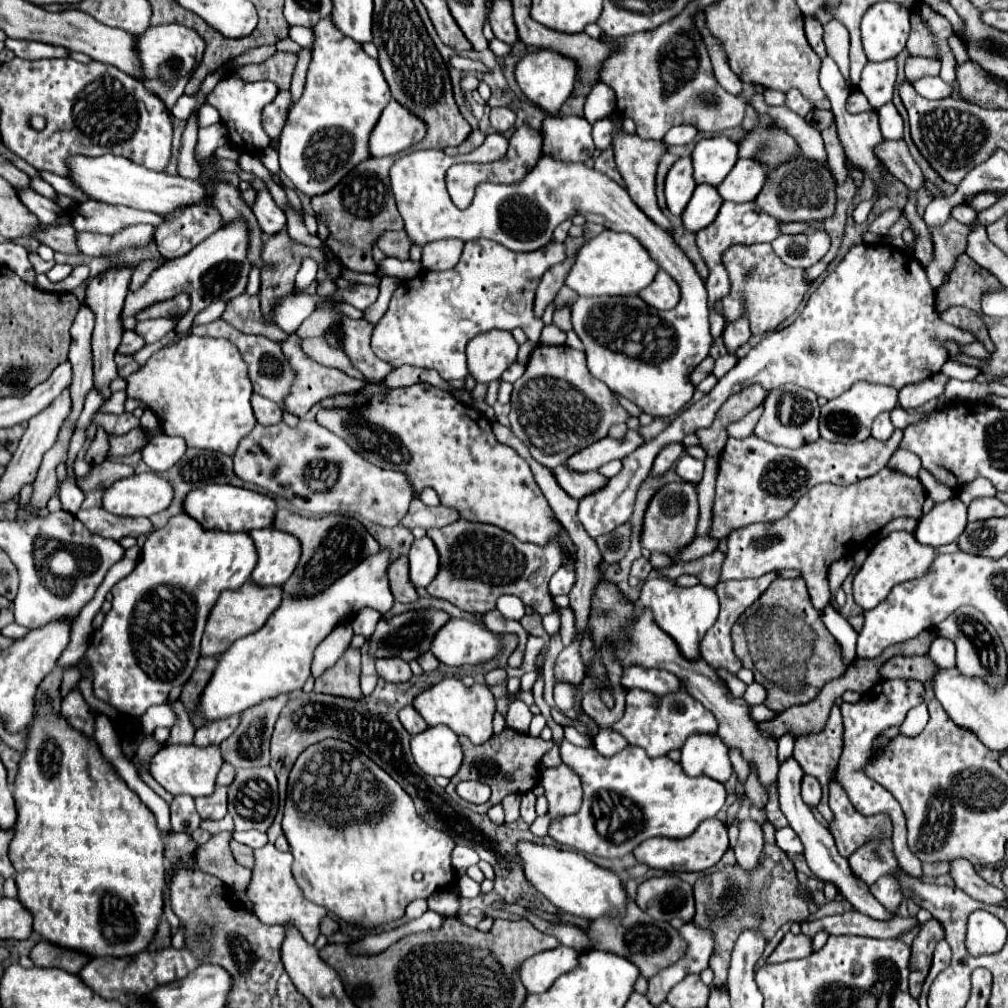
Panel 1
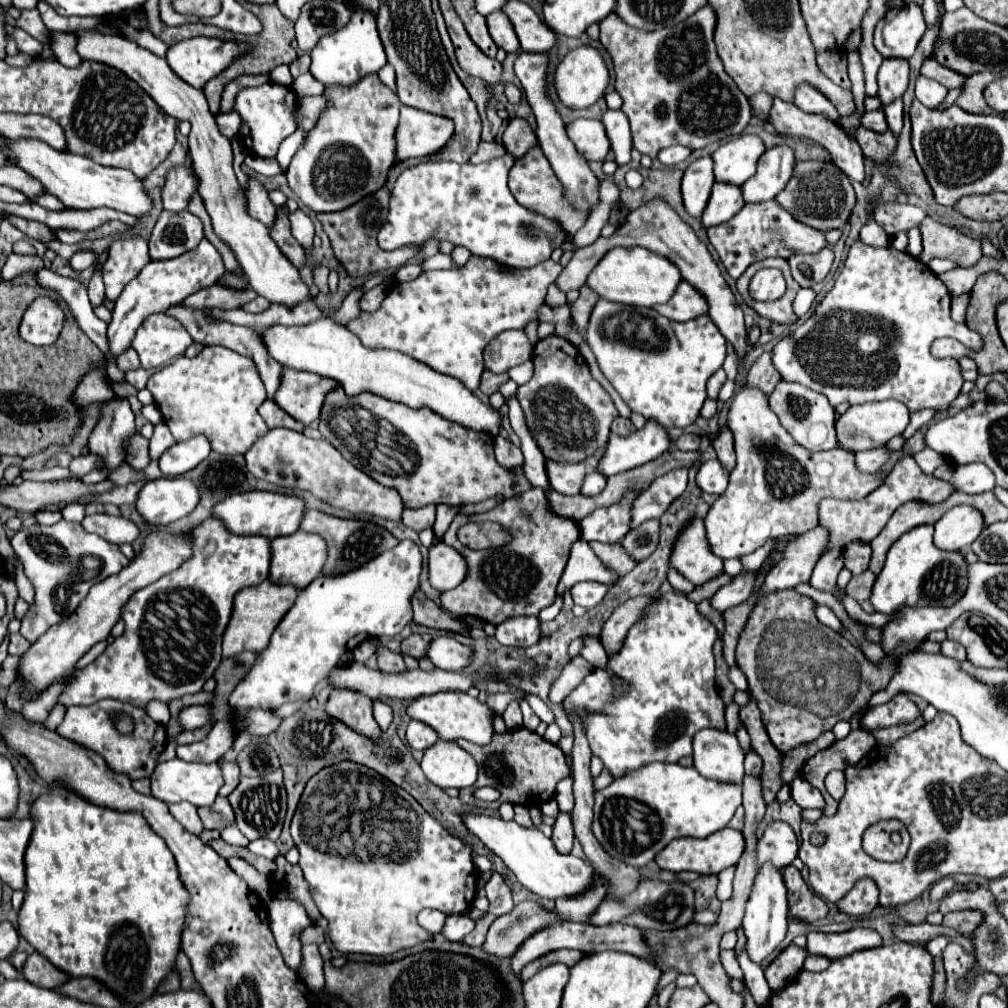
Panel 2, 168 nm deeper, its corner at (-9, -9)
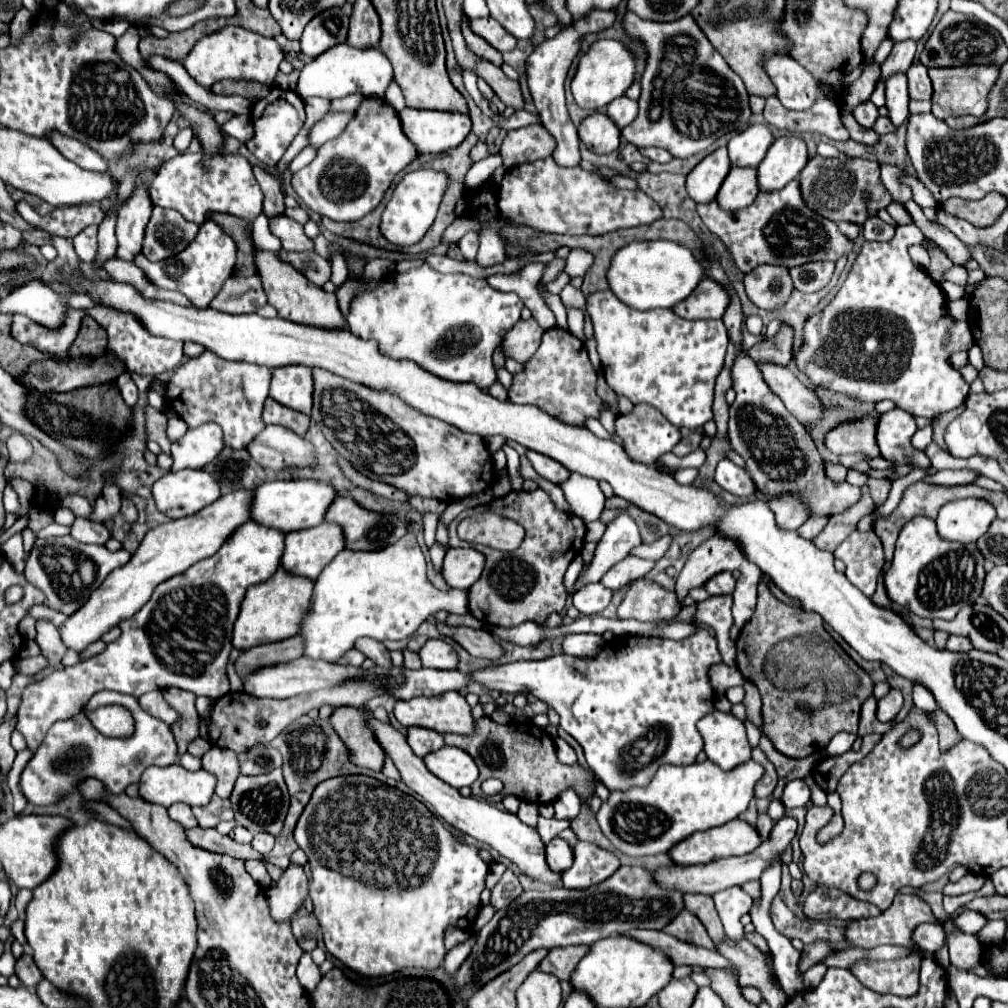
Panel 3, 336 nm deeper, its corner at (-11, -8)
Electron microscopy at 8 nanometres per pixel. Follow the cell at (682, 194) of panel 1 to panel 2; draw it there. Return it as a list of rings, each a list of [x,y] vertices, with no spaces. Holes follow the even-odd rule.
[[[698,158],[686,170],[682,178],[682,200],[684,208],[692,218],[700,218],[706,202],[710,198],[710,188],[714,184],[712,158]]]

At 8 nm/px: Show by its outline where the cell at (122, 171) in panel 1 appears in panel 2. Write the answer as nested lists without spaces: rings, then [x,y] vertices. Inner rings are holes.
[[[8,140],[8,142],[10,142],[8,162],[20,166],[24,172],[40,180],[46,192],[58,196],[66,204],[66,208],[92,210],[106,206],[132,216],[144,216],[154,208],[154,200],[146,192],[142,180],[136,178],[136,174],[132,174],[130,170],[106,168],[84,156],[52,150],[48,144],[38,140]]]

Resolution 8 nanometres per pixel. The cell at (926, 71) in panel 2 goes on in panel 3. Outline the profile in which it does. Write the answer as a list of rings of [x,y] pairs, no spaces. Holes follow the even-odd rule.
[[[964,65],[964,67],[942,67],[942,69],[928,69],[932,79],[932,115],[938,119],[946,117],[960,117],[960,115],[974,115],[986,113],[988,109],[988,93],[994,87],[1000,67],[996,65]]]

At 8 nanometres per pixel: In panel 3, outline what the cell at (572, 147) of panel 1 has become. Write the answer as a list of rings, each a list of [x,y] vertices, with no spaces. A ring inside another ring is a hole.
[[[602,111],[588,115],[580,123],[578,137],[584,141],[586,147],[590,147],[596,153],[612,153],[620,145],[620,129]]]

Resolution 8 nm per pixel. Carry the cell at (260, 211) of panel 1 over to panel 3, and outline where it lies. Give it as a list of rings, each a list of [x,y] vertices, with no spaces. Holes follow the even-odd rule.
[[[202,151],[198,153],[178,153],[176,157],[168,159],[160,171],[156,173],[156,177],[150,183],[150,199],[154,205],[164,207],[164,209],[176,209],[178,213],[182,213],[182,217],[186,221],[192,221],[196,225],[202,225],[204,221],[208,221],[210,213],[230,213],[248,221],[254,221],[260,213],[262,213],[262,191],[260,185],[252,173],[252,165],[248,163],[246,157],[242,155],[232,155],[232,153],[216,153],[216,155],[204,155]]]

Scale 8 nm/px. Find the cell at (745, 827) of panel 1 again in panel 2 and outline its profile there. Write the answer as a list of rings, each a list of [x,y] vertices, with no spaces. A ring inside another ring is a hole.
[[[764,862],[764,866],[758,870],[754,886],[752,886],[752,894],[748,898],[748,906],[746,906],[746,914],[744,914],[744,922],[742,928],[746,932],[746,952],[750,956],[752,962],[760,964],[774,952],[774,948],[778,948],[778,944],[784,940],[786,936],[786,928],[788,928],[788,906],[786,906],[786,888],[780,876],[780,870],[776,870],[776,866],[772,866],[772,862]]]

